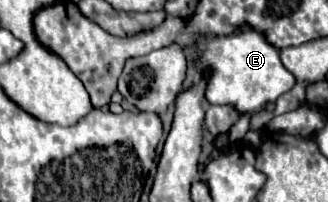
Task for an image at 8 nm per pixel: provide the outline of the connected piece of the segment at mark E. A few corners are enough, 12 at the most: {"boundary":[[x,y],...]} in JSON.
{"boundary":[[258,31],[214,37],[208,103],[260,113],[294,87]]}

